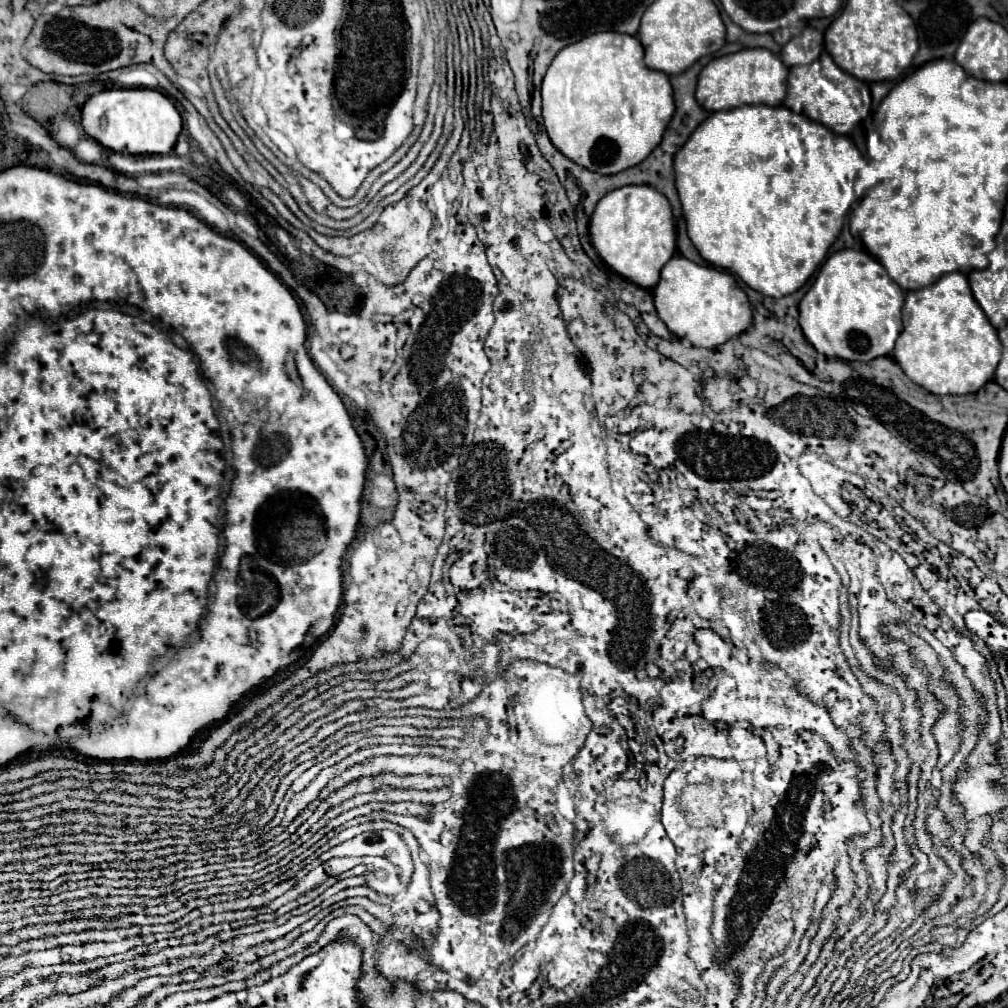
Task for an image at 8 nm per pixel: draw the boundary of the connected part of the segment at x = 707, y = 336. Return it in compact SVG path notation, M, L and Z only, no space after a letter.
M673 256L661 272L661 280L653 290L655 308L659 318L667 324L667 328L679 336L689 340L693 346L715 348L745 332L751 324L751 306L747 294L737 286L735 278L729 272L699 266L683 256Z

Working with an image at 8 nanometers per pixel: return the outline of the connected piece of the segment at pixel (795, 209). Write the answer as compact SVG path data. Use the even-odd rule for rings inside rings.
M741 106L741 108L733 108L733 110L713 112L703 124L699 124L699 128L689 136L687 144L675 154L675 186L679 192L681 206L683 206L687 234L689 234L691 242L695 244L695 248L699 250L699 254L707 262L721 266L721 268L729 270L731 274L739 276L749 288L753 288L765 296L771 296L771 298L781 298L781 296L793 294L813 276L813 272L825 260L831 244L837 240L846 223L847 212L849 212L851 204L855 202L853 180L863 164L865 164L865 160L863 160L861 152L855 148L855 144L849 138L831 132L823 124L819 124L803 114L795 114L785 106L773 106L773 108L769 108L769 106Z

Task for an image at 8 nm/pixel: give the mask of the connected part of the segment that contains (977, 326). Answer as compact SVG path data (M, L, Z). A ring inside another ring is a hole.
M963 272L945 274L927 288L907 292L903 306L903 332L895 342L893 358L915 384L923 386L933 394L977 392L993 378L1001 358L1001 342L997 338L997 330L991 326L985 312L979 308L969 288L969 280Z

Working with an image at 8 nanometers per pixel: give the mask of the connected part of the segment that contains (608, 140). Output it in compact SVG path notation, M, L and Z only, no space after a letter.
M597 32L595 36L565 46L543 78L541 98L543 122L553 146L581 168L599 172L601 176L623 172L645 160L661 142L661 136L675 114L673 88L667 74L647 68L643 64L643 46L639 40L619 32Z

